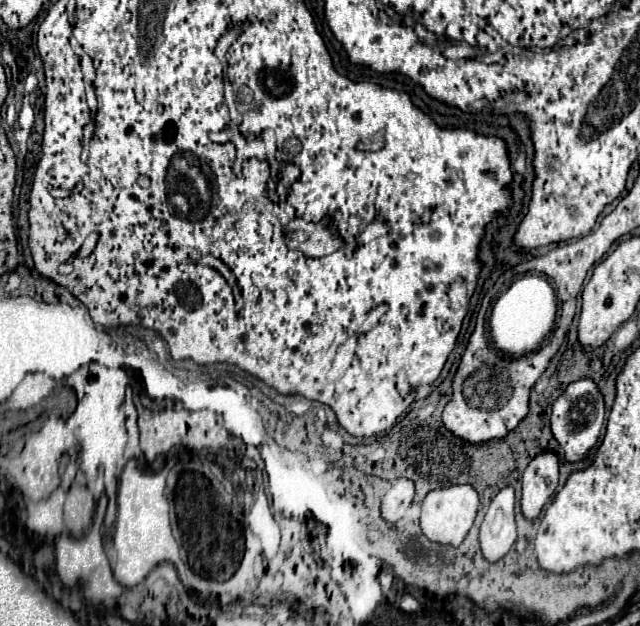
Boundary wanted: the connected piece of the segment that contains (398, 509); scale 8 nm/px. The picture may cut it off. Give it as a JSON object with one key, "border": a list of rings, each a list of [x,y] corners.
{"border":[[[399,479],[393,483],[393,487],[385,493],[383,501],[381,501],[381,517],[387,521],[387,523],[397,523],[407,507],[411,505],[413,501],[413,483],[409,479]]]}

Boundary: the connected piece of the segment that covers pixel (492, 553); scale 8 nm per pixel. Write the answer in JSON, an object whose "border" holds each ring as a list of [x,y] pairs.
{"border":[[[503,487],[491,501],[481,523],[481,551],[489,563],[501,561],[517,539],[515,531],[515,495],[511,487]]]}

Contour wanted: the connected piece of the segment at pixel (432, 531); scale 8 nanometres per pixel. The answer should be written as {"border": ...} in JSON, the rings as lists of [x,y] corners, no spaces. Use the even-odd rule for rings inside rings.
{"border":[[[453,485],[449,489],[431,491],[431,493],[427,493],[427,497],[423,501],[421,531],[431,543],[459,547],[475,521],[477,507],[479,507],[479,497],[471,485]]]}

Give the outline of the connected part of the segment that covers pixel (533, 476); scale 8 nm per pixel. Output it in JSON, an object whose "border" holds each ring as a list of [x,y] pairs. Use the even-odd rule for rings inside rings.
{"border":[[[541,453],[527,465],[523,473],[523,497],[521,497],[521,511],[525,519],[533,521],[539,517],[545,503],[557,491],[557,477],[559,465],[555,453]]]}

